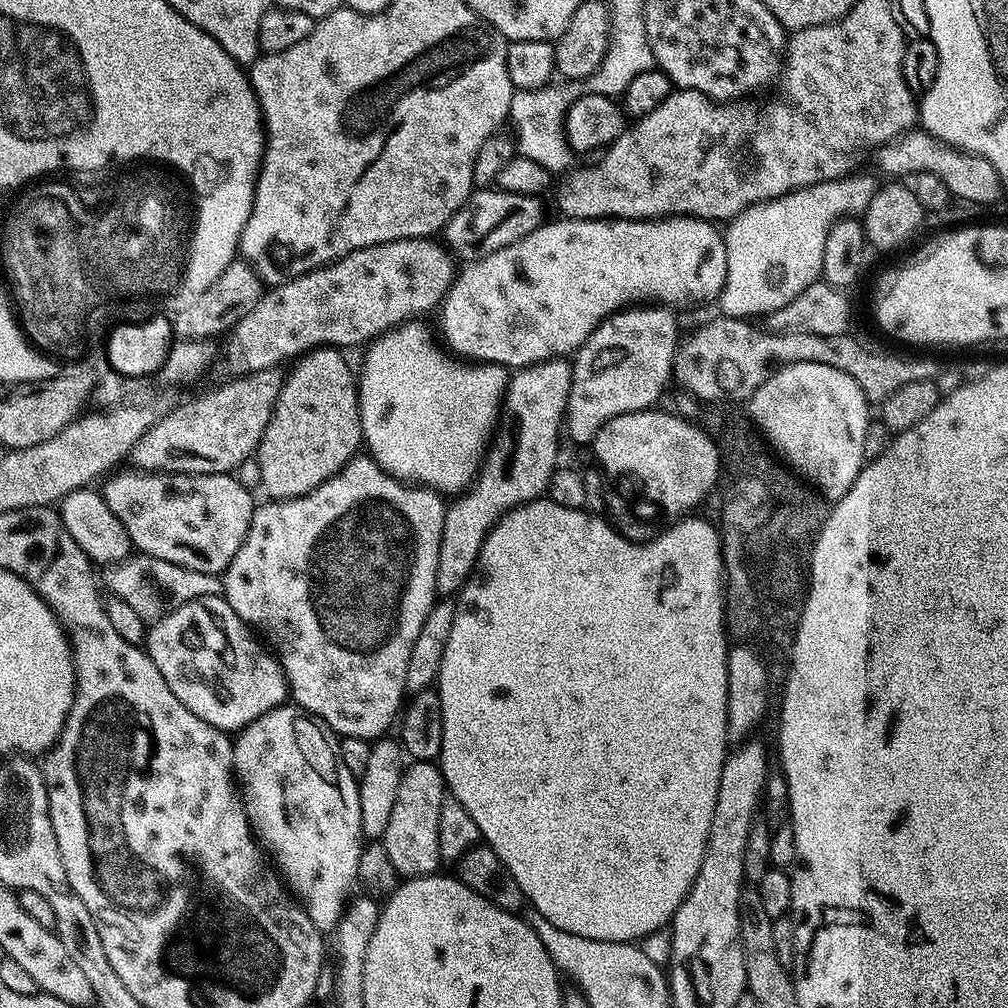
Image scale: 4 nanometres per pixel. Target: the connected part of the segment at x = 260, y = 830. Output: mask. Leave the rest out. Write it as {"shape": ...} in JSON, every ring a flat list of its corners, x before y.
{"shape":[[285,702,240,729,234,740,232,763,244,812,257,841,310,922,322,934,331,933,340,923,344,905,350,899,348,891,360,875,360,853,366,840,362,830,360,785,357,777,346,770,346,762,342,762,336,733,305,708]]}

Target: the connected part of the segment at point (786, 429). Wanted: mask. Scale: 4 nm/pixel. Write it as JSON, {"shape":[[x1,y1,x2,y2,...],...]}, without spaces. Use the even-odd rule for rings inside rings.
{"shape":[[798,362,778,368,746,404,747,415,759,435,770,448,772,443,771,451,828,502,847,494,866,463,864,443,870,440,868,408,870,402,850,374,842,374,834,366,822,366,822,362]]}

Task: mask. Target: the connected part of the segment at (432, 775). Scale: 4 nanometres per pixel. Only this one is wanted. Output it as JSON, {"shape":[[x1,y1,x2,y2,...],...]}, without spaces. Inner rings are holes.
{"shape":[[417,760,405,767,398,782,398,798,382,841,395,875,400,878,430,876,441,867,438,850,438,814,446,795,444,776,431,760]]}

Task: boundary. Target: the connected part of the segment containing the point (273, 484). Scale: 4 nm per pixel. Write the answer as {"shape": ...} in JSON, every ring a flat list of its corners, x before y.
{"shape":[[331,346,314,348,304,353,291,365,288,376,283,377,280,393,268,423,262,434,260,447,254,453,254,460,260,463,258,472,265,492,271,499,289,500,316,489,348,464,361,451,360,403,356,397,357,373,348,365,343,351]]}

